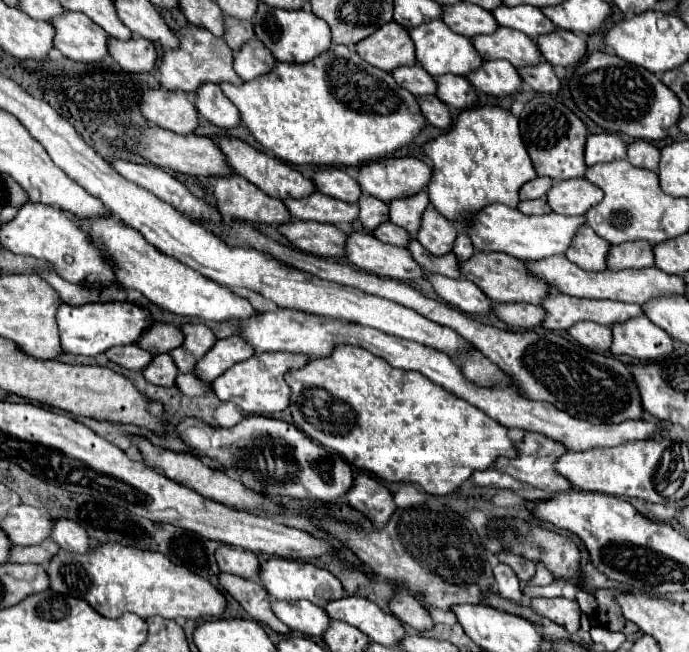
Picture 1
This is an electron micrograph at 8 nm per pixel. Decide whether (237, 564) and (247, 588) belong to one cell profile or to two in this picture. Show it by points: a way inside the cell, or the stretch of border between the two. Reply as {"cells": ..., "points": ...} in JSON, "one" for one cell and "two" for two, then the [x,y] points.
{"cells":"two","points":[[220,572],[232,573],[233,575],[238,575],[239,577],[244,577],[247,579],[258,578]]}

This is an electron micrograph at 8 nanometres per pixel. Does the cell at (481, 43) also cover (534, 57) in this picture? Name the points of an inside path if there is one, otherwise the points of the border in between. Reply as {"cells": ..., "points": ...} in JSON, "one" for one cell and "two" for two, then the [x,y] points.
{"cells":"one","points":[[496,50],[523,42]]}

